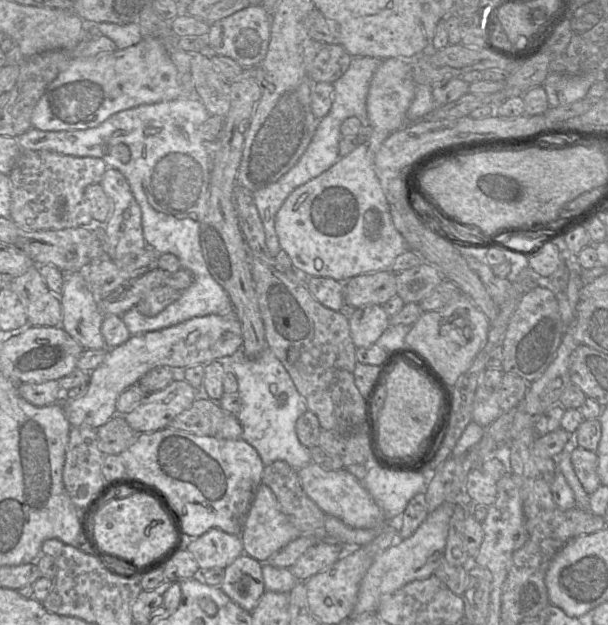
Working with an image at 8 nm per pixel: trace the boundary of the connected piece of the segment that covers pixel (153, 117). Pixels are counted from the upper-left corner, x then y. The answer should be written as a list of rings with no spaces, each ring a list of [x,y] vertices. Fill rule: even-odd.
[[[194,97],[180,98],[155,104],[140,105],[120,111],[99,126],[83,130],[42,131],[31,128],[18,136],[17,142],[22,150],[47,150],[74,157],[101,158],[108,168],[119,170],[127,179],[131,191],[142,212],[143,236],[146,244],[158,253],[175,255],[181,267],[191,271],[193,283],[182,291],[181,296],[153,317],[141,314],[136,307],[121,315],[131,335],[141,335],[178,325],[194,317],[216,314],[225,316],[234,312],[233,305],[222,286],[211,276],[204,261],[200,241],[200,223],[208,210],[209,182],[211,173],[210,147],[200,136],[200,126],[212,115],[202,101]],[[125,144],[131,152],[127,163],[116,157],[115,146]]]

